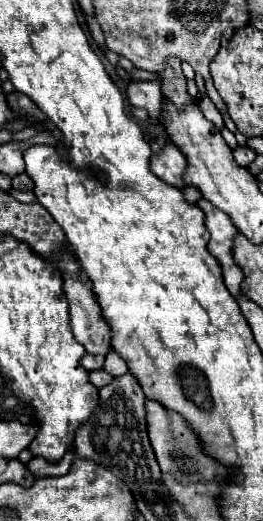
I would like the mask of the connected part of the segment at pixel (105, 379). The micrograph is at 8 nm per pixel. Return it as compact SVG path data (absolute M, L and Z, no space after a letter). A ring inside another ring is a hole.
M97 370L97 372L89 372L89 382L95 386L95 388L103 388L105 384L109 384L113 380L113 376L109 376L107 372L103 370Z

